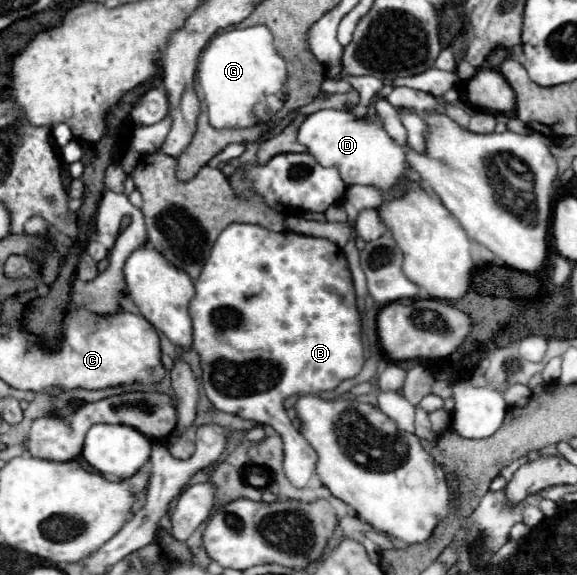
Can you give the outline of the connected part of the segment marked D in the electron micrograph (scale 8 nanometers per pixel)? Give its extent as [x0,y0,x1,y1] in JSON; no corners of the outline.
[297,110,407,190]

